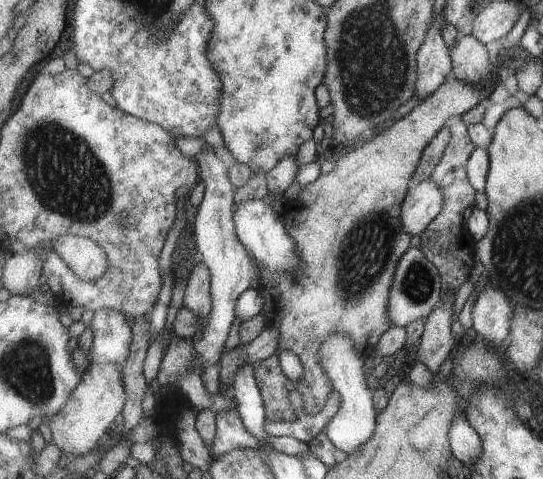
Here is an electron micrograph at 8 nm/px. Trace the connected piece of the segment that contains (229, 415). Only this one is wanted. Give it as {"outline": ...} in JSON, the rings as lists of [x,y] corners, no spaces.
{"outline":[[[237,406],[217,414],[217,433],[212,448],[216,458],[236,448],[260,446],[261,440],[246,428]]]}

